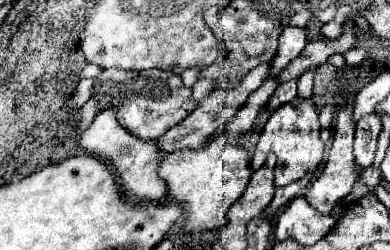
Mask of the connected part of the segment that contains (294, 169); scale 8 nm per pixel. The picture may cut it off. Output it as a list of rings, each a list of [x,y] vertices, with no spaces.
[[[295,98],[289,104],[279,106],[271,118],[267,120],[259,144],[255,146],[255,154],[251,158],[251,168],[257,170],[263,166],[265,156],[273,152],[277,156],[277,166],[275,166],[275,186],[285,186],[289,182],[295,182],[303,178],[307,172],[315,172],[319,162],[323,160],[323,142],[319,140],[319,120],[317,120],[317,110],[313,98]]]

